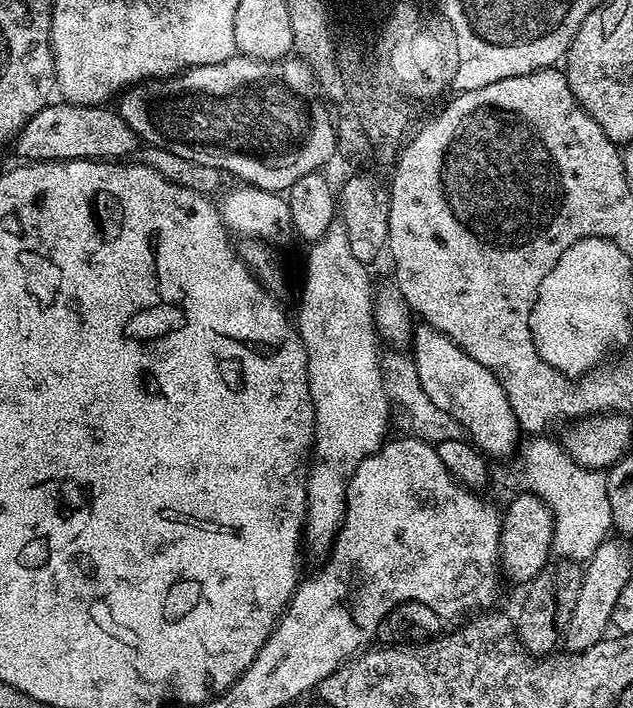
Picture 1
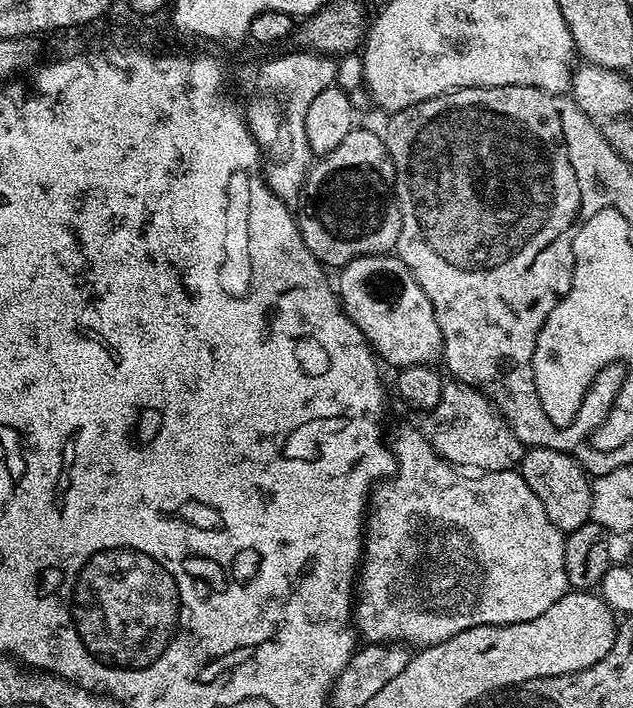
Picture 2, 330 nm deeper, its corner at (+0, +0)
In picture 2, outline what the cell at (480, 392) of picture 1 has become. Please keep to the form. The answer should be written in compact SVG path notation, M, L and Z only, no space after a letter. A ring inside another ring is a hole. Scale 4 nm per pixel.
M399 255L354 258L339 269L338 276L338 295L344 313L362 330L368 345L385 365L393 364L396 370L415 364L432 366L443 357L442 330L438 330L434 306Z

